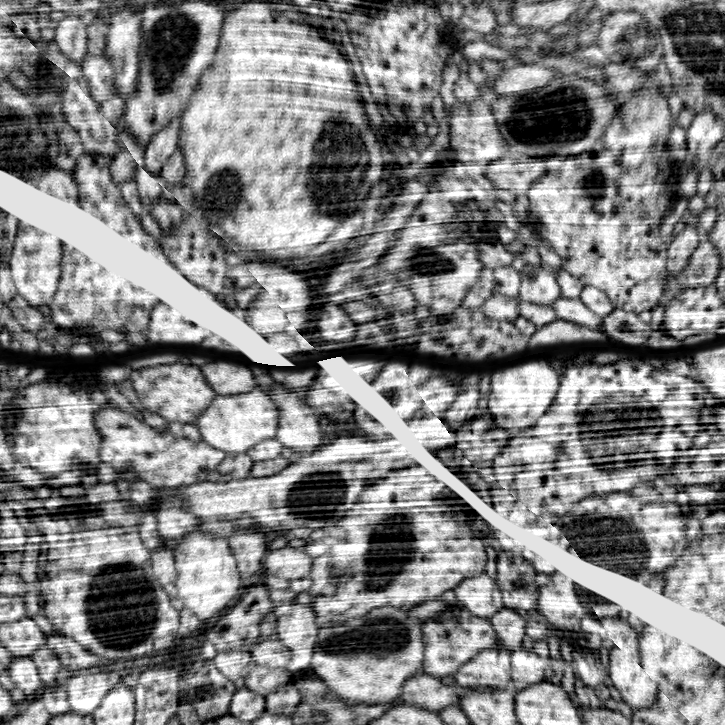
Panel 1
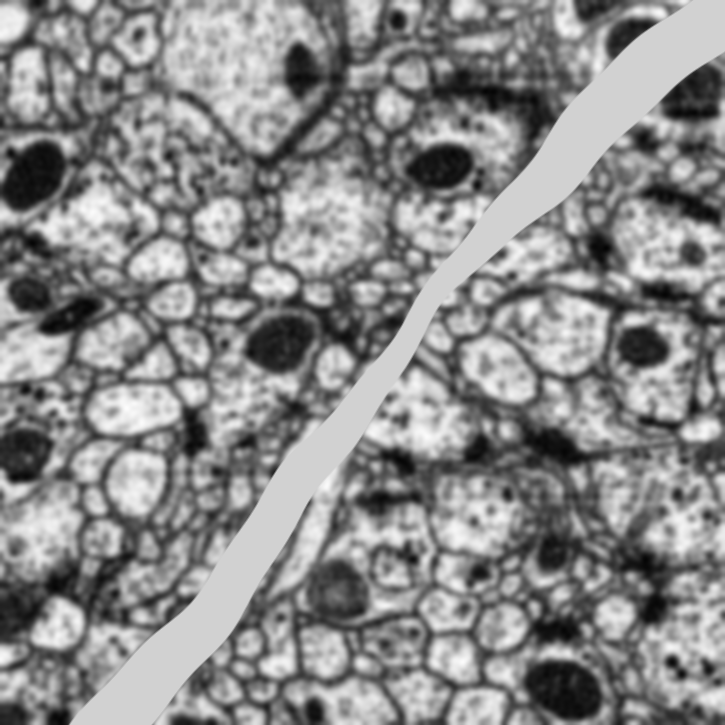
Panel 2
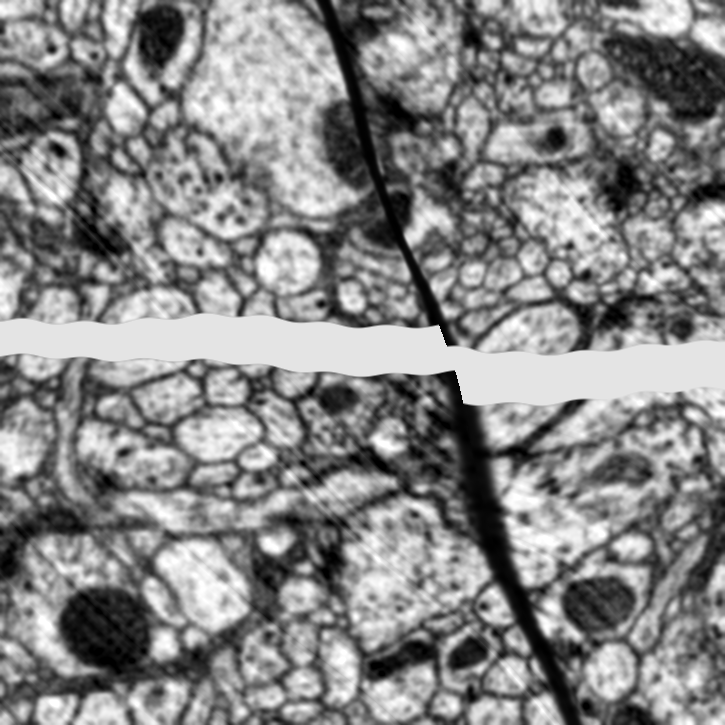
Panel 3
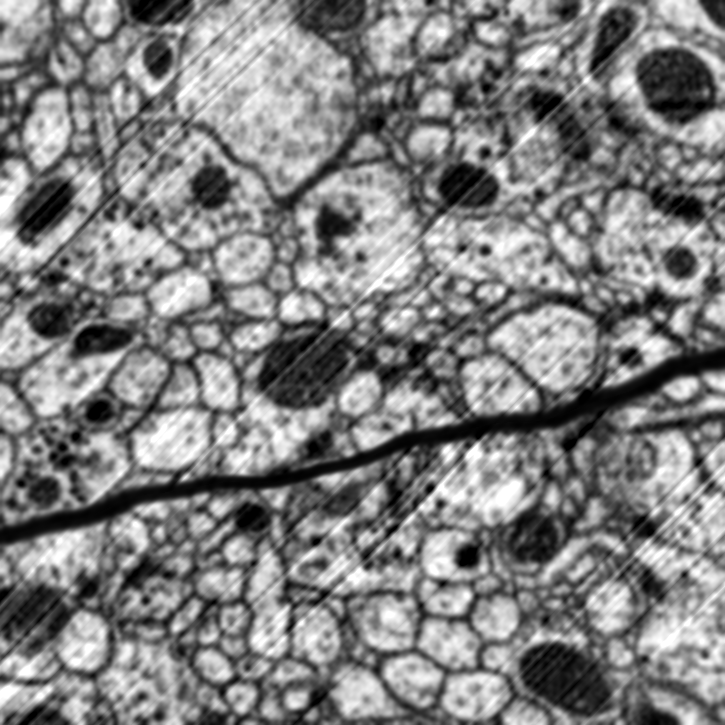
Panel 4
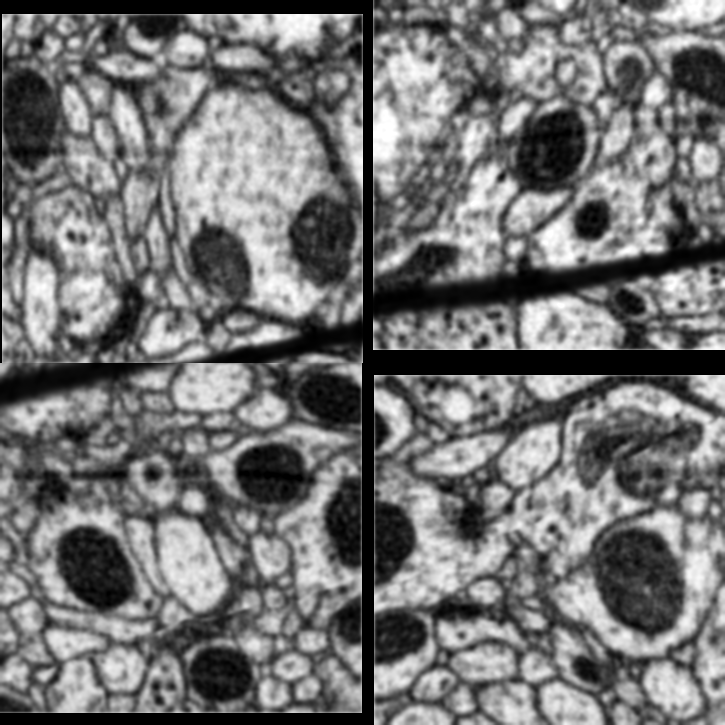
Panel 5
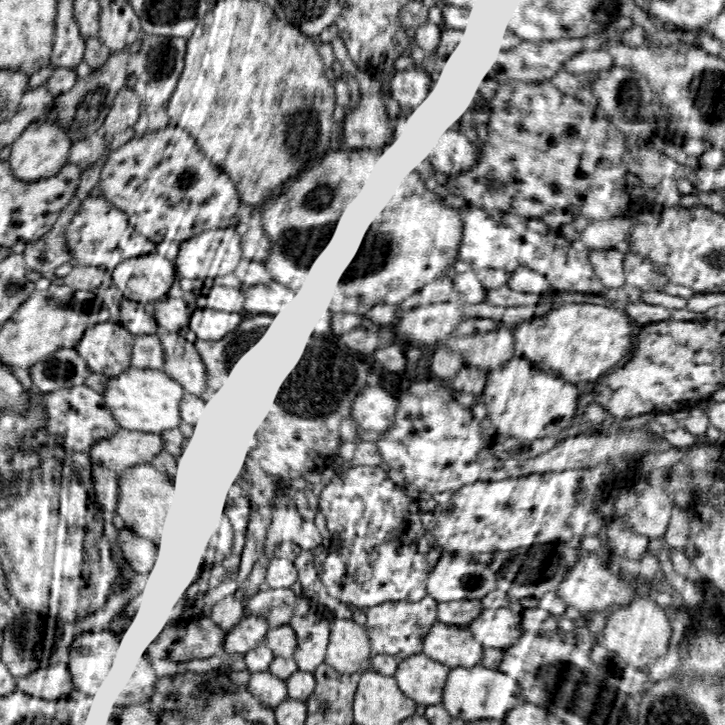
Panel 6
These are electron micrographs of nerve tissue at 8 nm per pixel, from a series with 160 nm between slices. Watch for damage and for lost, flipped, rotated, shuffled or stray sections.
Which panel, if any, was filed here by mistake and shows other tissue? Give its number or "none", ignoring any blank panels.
none

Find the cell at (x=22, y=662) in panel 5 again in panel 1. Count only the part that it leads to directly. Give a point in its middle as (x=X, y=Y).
(x=32, y=724)

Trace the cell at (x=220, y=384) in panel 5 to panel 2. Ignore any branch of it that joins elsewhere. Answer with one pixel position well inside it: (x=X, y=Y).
(x=127, y=409)

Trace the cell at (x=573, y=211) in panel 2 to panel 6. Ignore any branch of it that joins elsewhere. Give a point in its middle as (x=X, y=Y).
(x=608, y=264)

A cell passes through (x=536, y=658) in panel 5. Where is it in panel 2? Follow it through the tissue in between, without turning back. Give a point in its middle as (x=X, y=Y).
(x=502, y=629)

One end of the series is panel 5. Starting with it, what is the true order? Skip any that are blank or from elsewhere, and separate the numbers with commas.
5, 1, 3, 6, 4, 2

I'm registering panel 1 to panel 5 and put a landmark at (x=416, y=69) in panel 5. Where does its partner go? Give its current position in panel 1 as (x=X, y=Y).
(x=406, y=43)

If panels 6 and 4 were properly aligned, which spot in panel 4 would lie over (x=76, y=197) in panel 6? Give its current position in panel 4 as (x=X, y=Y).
(x=99, y=215)

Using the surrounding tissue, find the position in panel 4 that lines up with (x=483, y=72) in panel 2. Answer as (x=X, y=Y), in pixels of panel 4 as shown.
(x=505, y=95)

